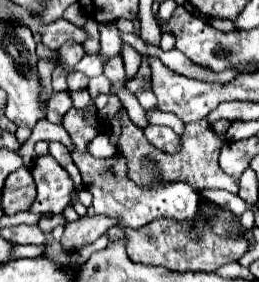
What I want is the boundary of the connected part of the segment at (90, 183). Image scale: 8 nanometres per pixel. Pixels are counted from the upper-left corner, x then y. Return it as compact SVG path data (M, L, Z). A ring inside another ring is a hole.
M92 102L82 110L72 107L63 117L62 124L70 133L72 141L76 143L76 151L72 151L72 159L76 163L76 167L82 171L84 187L94 195L92 205L94 205L96 213L118 217L120 225L124 225L124 227L142 227L160 217L168 217L168 219L176 219L176 221L192 221L198 211L198 205L200 205L200 195L190 185L178 181L178 183L160 182L148 188L139 187L134 185L134 181L128 179L126 159L120 153L110 159L96 159L88 153L86 145L98 135L101 123L96 126L90 125L84 119L84 115L87 113L97 113Z

